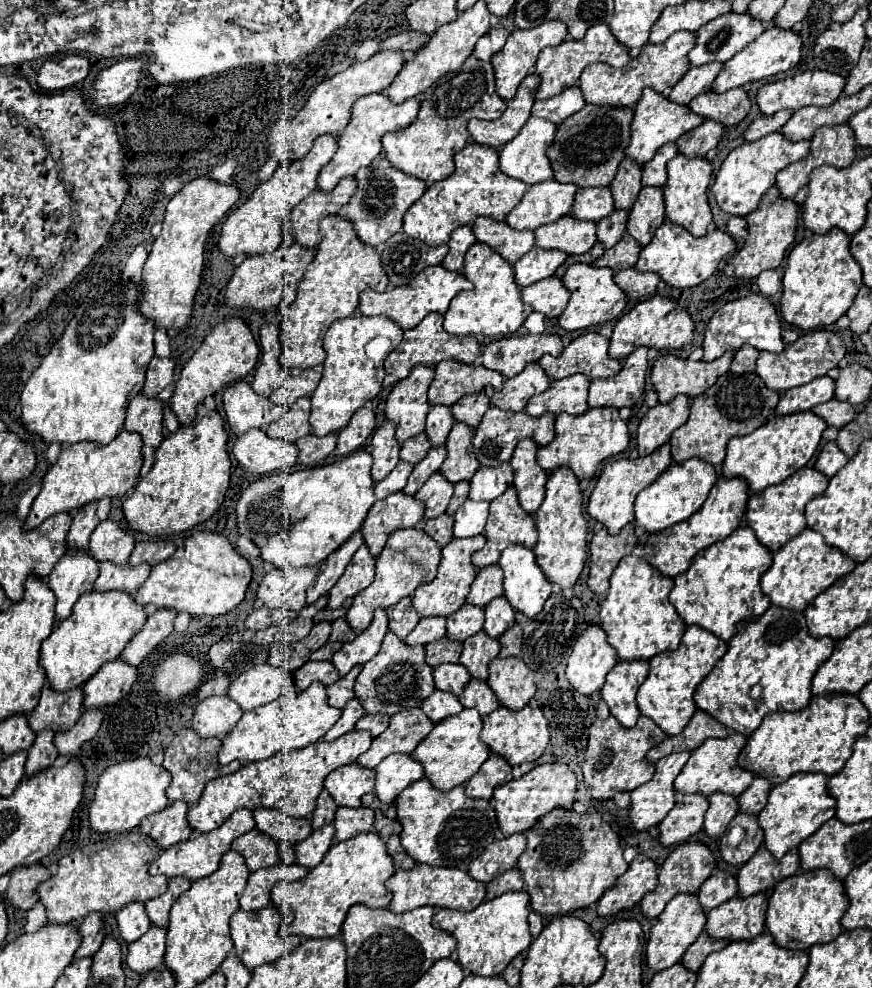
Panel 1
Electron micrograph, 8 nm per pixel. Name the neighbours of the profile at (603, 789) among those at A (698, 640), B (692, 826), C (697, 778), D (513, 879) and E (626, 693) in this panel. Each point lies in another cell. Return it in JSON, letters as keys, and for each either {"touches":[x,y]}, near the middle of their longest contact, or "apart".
{"A":{"touches":[654,723]},"B":"apart","C":"apart","D":"apart","E":{"touches":[624,725]}}

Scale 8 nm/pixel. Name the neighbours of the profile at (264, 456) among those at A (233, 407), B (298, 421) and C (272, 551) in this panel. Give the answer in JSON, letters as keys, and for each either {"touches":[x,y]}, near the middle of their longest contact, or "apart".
{"A":{"touches":[250,428]},"B":{"touches":[278,437]},"C":{"touches":[277,471]}}

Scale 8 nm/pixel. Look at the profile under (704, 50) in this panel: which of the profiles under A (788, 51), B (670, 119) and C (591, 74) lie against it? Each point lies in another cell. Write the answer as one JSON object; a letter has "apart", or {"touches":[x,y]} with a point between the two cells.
{"A":{"touches":[746,45]},"B":"apart","C":{"touches":[690,50]}}

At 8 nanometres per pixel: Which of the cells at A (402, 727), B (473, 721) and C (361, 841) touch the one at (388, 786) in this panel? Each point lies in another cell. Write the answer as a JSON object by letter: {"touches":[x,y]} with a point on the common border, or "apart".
{"A":{"touches":[393,753]},"B":{"touches":[420,763]},"C":"apart"}

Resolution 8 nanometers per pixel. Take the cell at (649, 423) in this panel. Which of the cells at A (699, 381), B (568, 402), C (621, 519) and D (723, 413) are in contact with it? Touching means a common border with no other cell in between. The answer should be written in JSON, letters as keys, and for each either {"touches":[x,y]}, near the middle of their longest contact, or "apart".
{"A":{"touches":[674,397]},"B":"apart","C":{"touches":[655,449]},"D":{"touches":[684,422]}}

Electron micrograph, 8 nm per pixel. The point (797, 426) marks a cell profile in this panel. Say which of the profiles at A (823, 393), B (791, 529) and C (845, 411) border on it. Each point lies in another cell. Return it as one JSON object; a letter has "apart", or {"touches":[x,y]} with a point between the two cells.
{"A":{"touches":[794,412]},"B":{"touches":[778,483]},"C":{"touches":[820,417]}}

